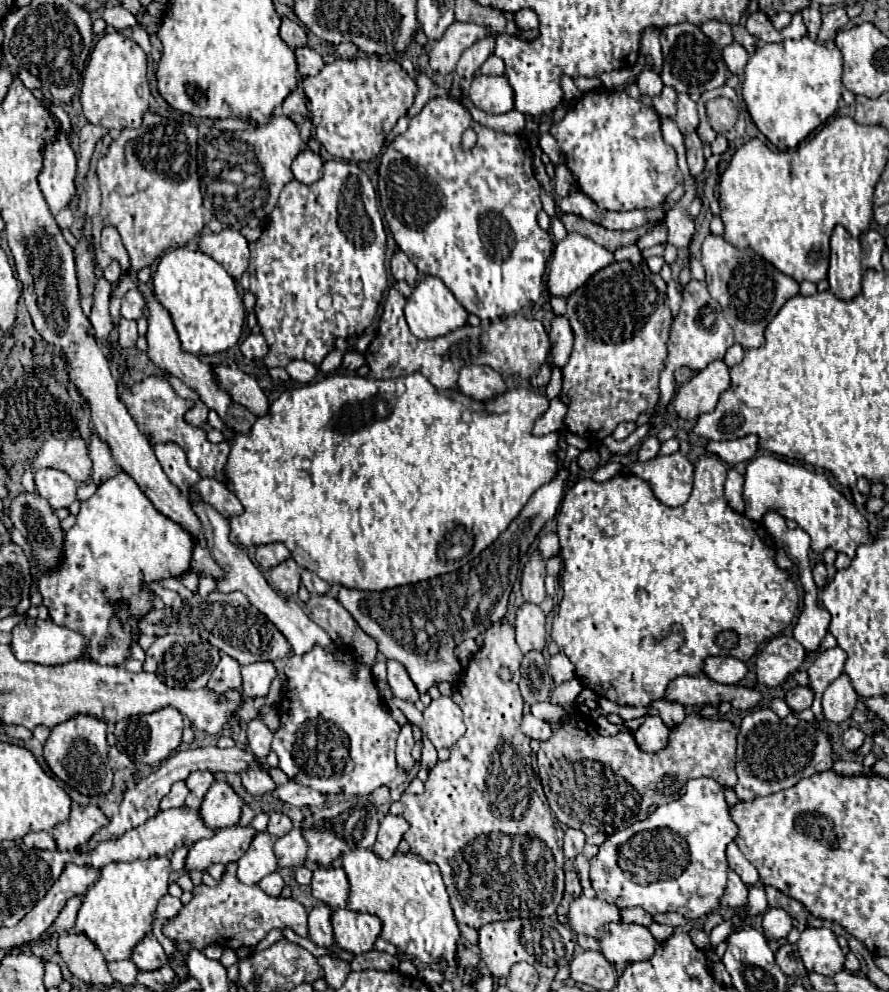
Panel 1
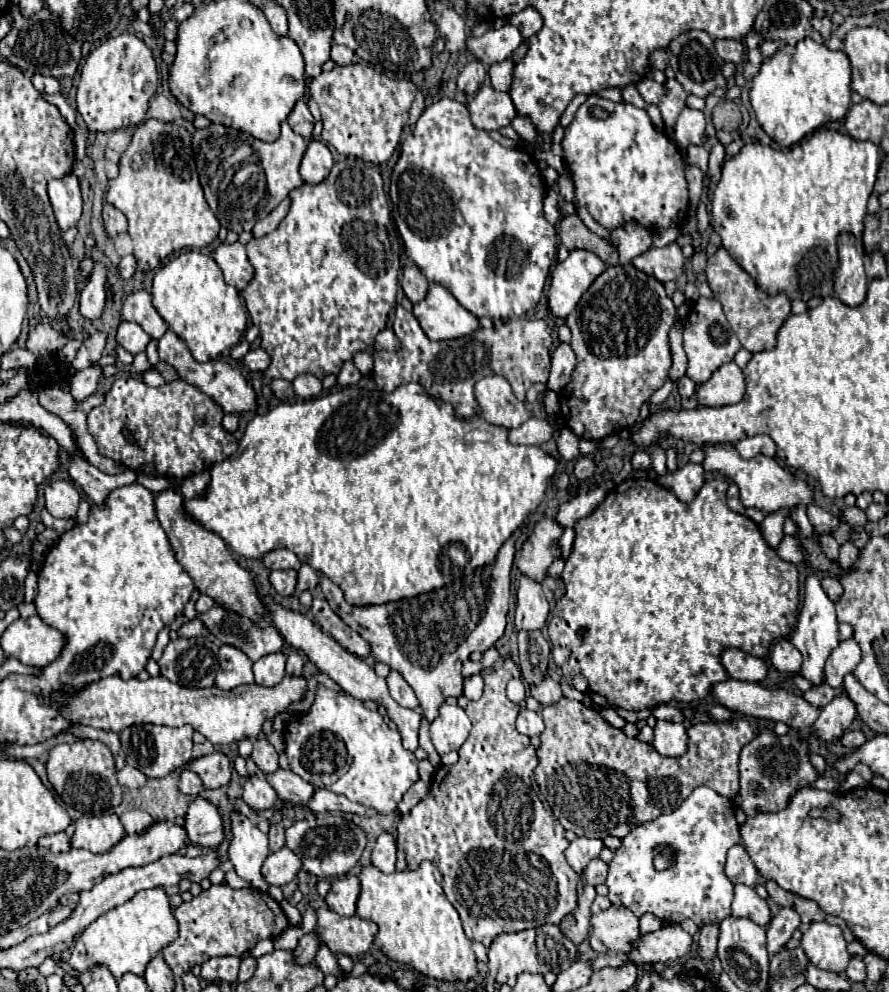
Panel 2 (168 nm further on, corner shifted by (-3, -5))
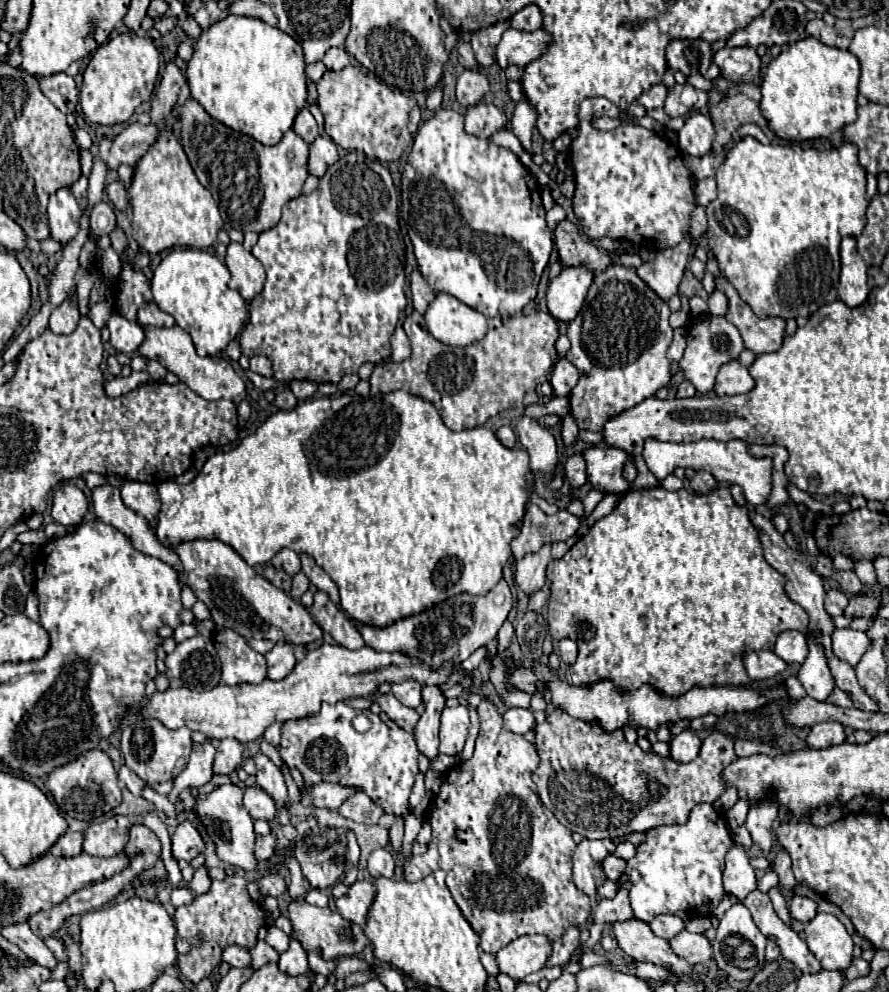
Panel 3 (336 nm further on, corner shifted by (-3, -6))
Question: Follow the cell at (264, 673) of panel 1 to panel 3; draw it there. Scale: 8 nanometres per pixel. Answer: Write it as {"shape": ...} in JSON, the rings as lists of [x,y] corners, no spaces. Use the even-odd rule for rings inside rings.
{"shape":[[[276,644],[266,654],[266,662],[268,662],[268,678],[272,678],[272,680],[286,678],[296,666],[294,648],[290,644]]]}

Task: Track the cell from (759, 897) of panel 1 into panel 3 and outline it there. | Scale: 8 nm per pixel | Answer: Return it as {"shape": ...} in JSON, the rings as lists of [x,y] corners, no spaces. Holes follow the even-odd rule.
{"shape":[[[768,870],[762,878],[760,878],[760,882],[758,882],[758,888],[762,890],[762,892],[768,892],[770,888],[774,888],[774,886],[778,886],[778,874],[774,872],[774,870]]]}

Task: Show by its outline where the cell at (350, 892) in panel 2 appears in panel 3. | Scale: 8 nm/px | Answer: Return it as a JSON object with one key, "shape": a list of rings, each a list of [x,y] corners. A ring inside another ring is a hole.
{"shape":[[[366,880],[354,882],[350,886],[348,894],[344,894],[336,900],[336,908],[346,920],[352,920],[352,922],[364,926],[374,896],[376,896],[376,888],[372,882],[366,882]]]}

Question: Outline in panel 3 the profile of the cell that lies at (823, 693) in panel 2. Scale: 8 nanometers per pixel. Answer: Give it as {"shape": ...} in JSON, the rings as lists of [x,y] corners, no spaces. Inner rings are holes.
{"shape":[[[834,688],[832,696],[830,696],[826,702],[830,702],[830,704],[836,704],[836,706],[844,706],[844,708],[852,708],[852,706],[854,706],[852,698],[850,698],[846,692],[842,692],[840,688]]]}

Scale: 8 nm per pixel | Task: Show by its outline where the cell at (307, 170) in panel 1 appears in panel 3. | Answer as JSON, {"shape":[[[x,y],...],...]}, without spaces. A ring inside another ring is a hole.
{"shape":[[[318,136],[310,144],[310,158],[308,158],[308,172],[322,178],[328,166],[338,160],[338,146],[328,136]]]}

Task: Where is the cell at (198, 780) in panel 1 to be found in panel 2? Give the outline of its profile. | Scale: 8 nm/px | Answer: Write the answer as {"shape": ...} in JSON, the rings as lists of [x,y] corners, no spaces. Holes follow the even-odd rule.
{"shape":[[[210,753],[194,759],[183,765],[183,770],[186,769],[194,771],[206,789],[218,789],[230,781],[230,759],[224,753]]]}

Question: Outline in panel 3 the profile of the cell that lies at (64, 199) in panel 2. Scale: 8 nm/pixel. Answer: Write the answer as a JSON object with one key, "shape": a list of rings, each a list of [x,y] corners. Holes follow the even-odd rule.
{"shape":[[[60,188],[60,192],[50,196],[48,204],[48,226],[52,240],[66,246],[80,230],[82,210],[68,188]]]}

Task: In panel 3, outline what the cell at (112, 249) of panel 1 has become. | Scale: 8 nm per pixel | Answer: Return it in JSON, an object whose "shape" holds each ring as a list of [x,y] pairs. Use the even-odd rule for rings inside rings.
{"shape":[[[110,182],[108,186],[106,186],[106,196],[108,196],[108,200],[116,206],[116,208],[120,208],[120,210],[126,210],[126,188],[124,188],[124,184],[122,182]]]}

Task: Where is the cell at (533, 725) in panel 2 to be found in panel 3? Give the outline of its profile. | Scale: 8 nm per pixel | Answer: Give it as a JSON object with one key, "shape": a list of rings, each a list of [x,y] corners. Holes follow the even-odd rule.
{"shape":[[[508,708],[504,714],[504,728],[516,734],[526,734],[534,728],[534,714],[526,708]]]}

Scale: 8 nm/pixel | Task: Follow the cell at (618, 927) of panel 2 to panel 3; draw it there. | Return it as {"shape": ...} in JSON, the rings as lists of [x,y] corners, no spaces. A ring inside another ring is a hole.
{"shape":[[[630,918],[626,922],[610,924],[608,932],[618,940],[620,948],[636,962],[652,962],[676,974],[692,976],[692,964],[676,956],[670,948],[670,942],[656,936],[646,922]]]}

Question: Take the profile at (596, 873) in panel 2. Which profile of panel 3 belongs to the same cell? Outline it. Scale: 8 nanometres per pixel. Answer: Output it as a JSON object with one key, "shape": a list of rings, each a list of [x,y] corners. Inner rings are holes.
{"shape":[[[610,854],[610,856],[604,860],[602,868],[604,868],[604,872],[606,872],[606,876],[608,876],[610,880],[618,880],[618,878],[624,874],[624,870],[626,870],[626,860],[616,858],[614,854]]]}

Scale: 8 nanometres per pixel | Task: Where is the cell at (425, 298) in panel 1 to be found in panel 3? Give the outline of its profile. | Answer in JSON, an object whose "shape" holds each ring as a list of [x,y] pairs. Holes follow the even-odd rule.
{"shape":[[[440,292],[424,314],[428,332],[448,346],[468,346],[488,332],[486,316],[458,298]]]}

